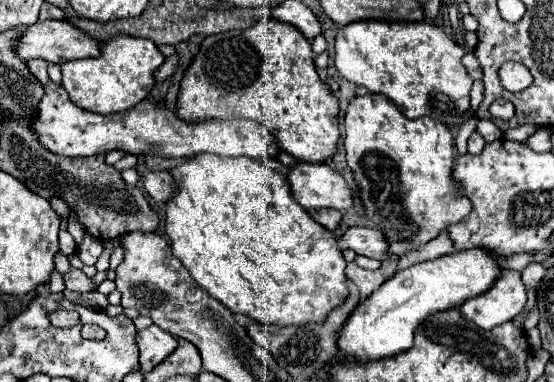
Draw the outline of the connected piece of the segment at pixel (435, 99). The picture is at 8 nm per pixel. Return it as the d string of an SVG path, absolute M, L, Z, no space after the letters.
M362 20L338 28L336 68L338 72L370 92L388 96L404 116L430 116L448 128L460 128L470 108L474 80L462 64L466 50L440 26L430 22L378 22Z

